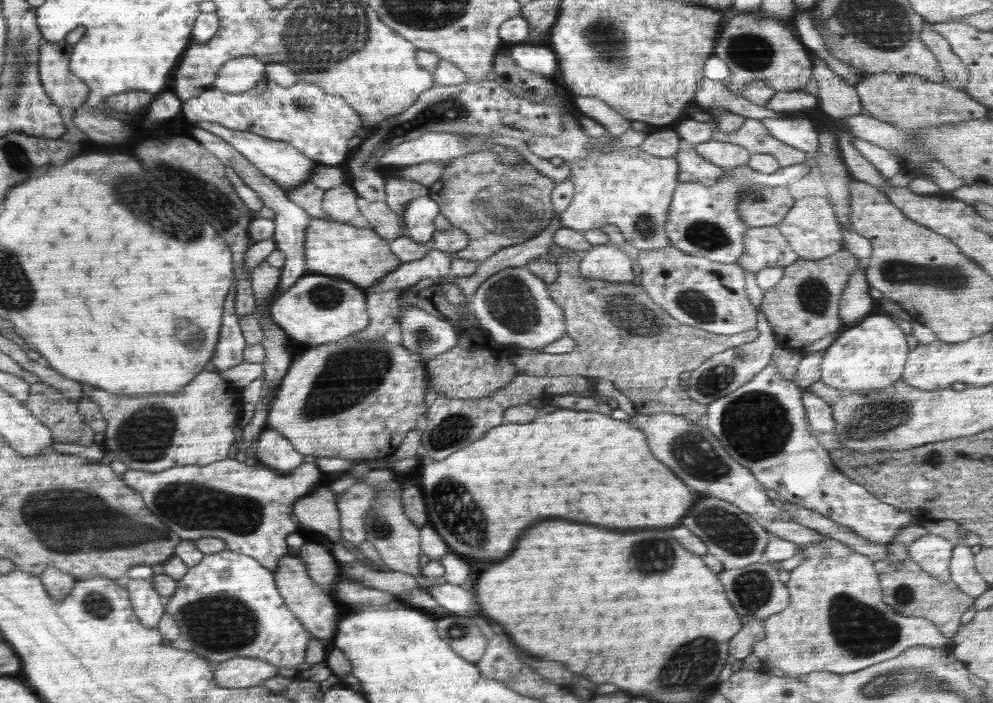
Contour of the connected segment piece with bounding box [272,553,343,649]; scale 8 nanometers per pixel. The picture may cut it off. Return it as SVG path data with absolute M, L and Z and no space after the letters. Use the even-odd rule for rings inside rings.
M294 553L283 556L272 567L275 585L282 595L285 605L296 615L304 628L313 638L320 640L324 647L329 649L337 632L337 622L343 612L338 609L338 603L332 596L324 592L308 576L305 564Z

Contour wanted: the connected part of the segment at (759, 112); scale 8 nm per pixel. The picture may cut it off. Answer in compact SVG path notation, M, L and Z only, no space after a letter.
M706 77L698 84L694 102L699 108L717 106L718 108L725 108L734 114L744 116L746 119L804 117L802 116L802 111L776 112L775 110L768 110L764 105L752 104L742 95L729 91L721 82L710 80Z

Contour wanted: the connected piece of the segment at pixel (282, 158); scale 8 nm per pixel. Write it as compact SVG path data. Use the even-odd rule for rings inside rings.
M200 121L200 127L220 138L224 139L230 146L233 146L244 158L247 158L264 176L271 178L286 194L287 190L296 188L306 183L311 176L311 171L318 164L314 159L308 158L295 146L284 141L273 141L264 138L252 131L232 130L215 122Z

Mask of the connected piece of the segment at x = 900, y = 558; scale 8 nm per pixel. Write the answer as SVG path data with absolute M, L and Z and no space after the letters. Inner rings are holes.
M904 544L887 546L889 555L885 560L874 561L874 568L879 578L883 601L898 614L927 618L934 623L946 637L952 637L960 624L960 617L975 601L974 597L961 591L951 579L938 582L923 571L908 555Z

